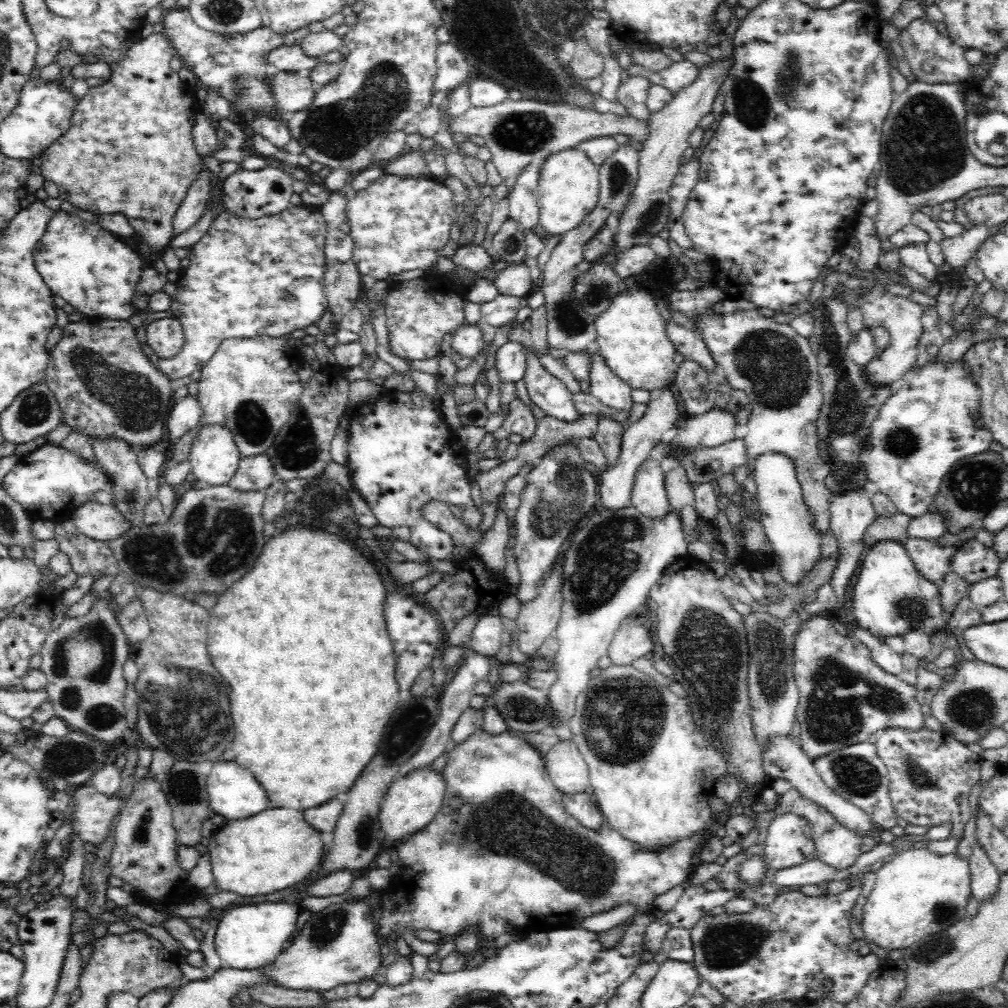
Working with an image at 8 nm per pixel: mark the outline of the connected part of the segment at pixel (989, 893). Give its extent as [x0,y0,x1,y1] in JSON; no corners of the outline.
[969,841,1000,903]

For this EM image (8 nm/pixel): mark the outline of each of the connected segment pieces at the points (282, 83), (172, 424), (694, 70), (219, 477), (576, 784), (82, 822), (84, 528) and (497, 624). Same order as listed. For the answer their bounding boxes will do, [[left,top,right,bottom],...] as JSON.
[[270,71,314,122],[166,394,202,444],[640,59,699,94],[187,425,240,488],[543,742,591,794],[70,784,126,847],[68,501,132,542],[470,614,503,659]]

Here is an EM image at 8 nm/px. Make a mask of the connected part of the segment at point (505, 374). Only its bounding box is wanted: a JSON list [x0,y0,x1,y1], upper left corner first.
[495,342,526,383]

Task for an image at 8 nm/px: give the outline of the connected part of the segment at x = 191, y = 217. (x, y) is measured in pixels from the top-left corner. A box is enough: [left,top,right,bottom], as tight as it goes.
[173,169,212,236]

